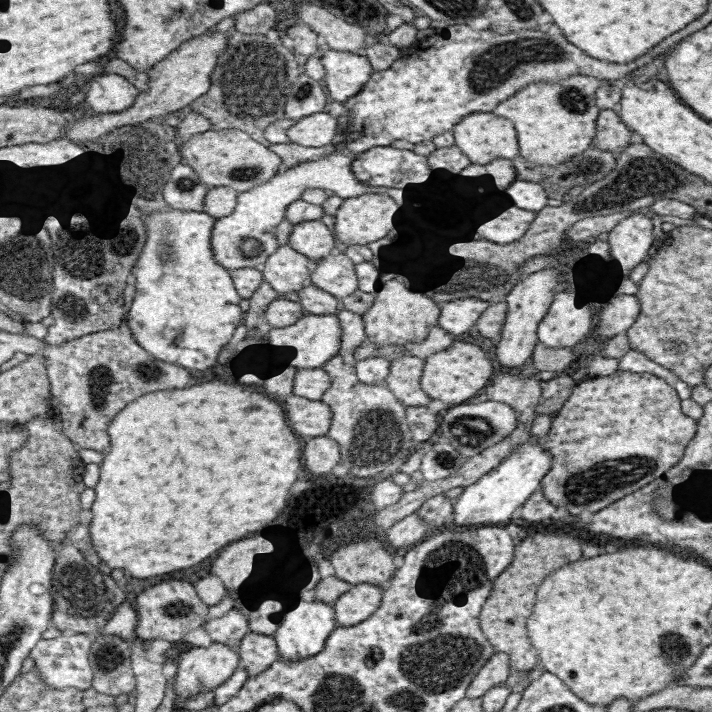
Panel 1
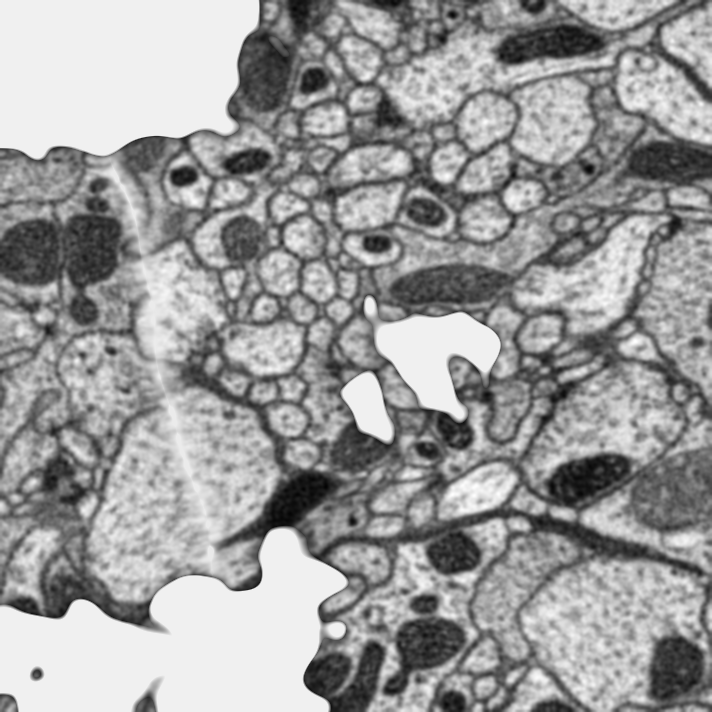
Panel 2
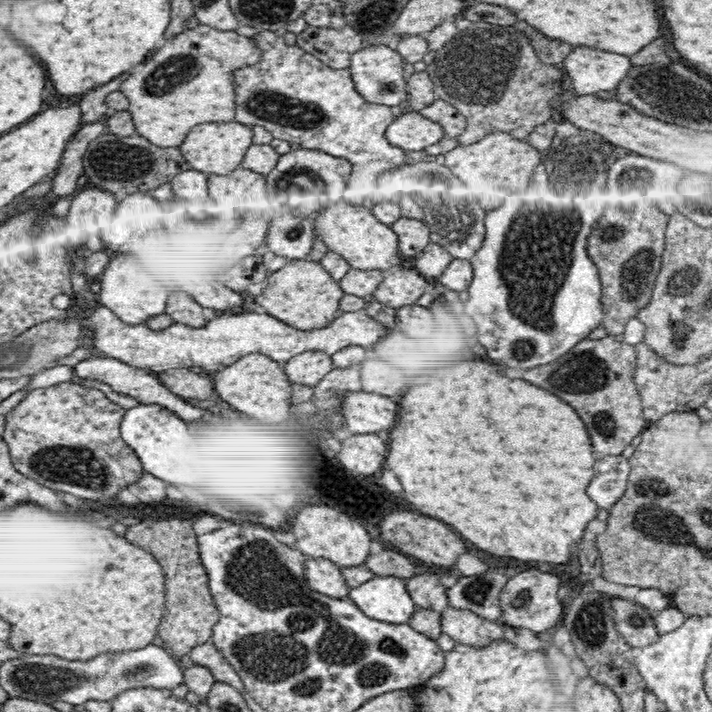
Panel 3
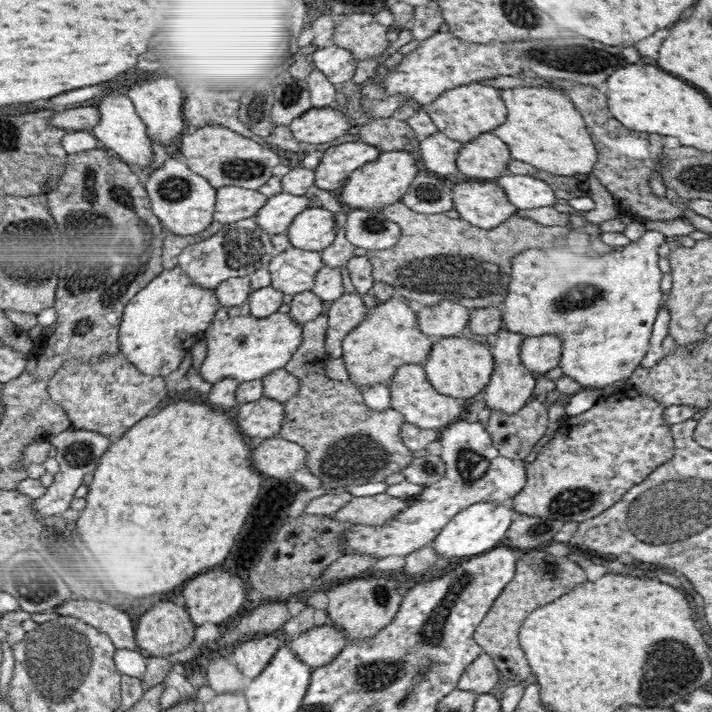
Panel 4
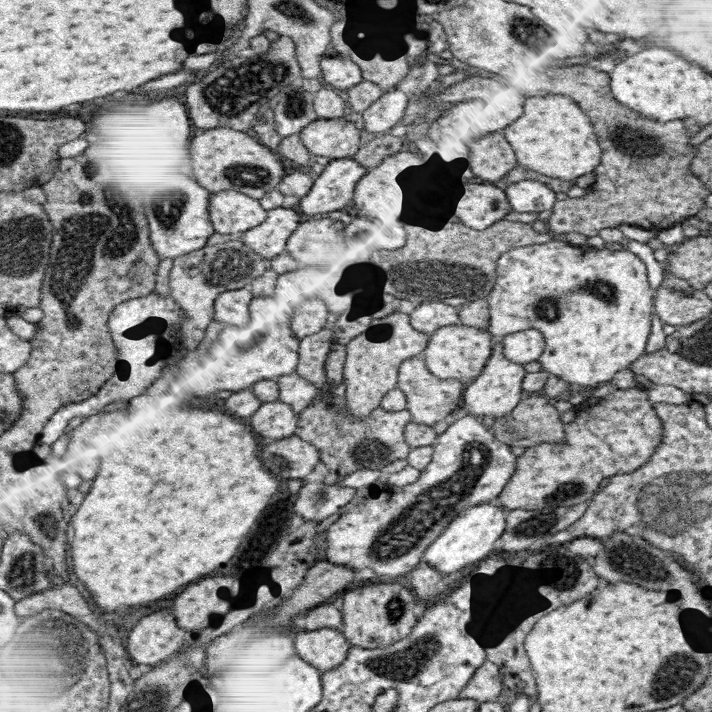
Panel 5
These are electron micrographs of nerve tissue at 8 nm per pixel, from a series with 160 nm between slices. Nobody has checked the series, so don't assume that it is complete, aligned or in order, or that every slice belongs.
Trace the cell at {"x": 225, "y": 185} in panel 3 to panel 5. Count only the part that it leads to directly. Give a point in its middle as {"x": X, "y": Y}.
{"x": 492, "y": 158}

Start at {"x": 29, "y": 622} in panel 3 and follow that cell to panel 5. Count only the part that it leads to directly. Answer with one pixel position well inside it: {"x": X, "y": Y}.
{"x": 621, "y": 651}

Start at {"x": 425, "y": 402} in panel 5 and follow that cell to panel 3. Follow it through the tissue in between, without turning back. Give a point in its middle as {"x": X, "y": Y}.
{"x": 309, "y": 369}

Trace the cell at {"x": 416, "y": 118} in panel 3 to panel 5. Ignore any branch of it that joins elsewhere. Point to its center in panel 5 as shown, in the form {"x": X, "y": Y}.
{"x": 336, "y": 138}

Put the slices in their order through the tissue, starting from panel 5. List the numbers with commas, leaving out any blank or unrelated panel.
5, 4, 2, 1, 3

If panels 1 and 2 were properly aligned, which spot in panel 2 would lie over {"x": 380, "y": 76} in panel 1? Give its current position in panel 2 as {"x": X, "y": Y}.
{"x": 396, "y": 64}

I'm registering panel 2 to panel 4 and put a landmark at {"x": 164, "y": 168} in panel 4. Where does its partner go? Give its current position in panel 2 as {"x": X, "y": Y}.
{"x": 172, "y": 158}

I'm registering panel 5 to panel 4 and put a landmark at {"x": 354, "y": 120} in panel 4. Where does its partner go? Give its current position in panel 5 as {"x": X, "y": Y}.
{"x": 359, "y": 134}

